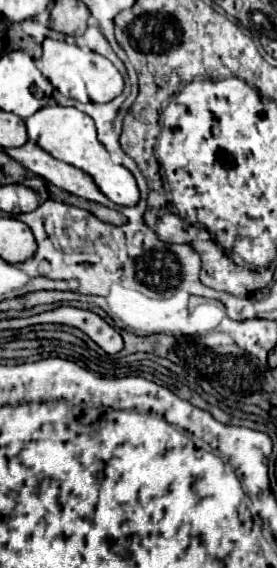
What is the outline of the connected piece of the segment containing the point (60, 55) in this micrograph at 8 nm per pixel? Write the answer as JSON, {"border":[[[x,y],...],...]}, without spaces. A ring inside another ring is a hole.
{"border":[[[46,38],[44,54],[36,61],[36,66],[62,96],[74,98],[80,102],[86,102],[86,98],[90,102],[110,102],[116,96],[120,96],[124,90],[124,78],[108,58],[92,50],[78,48],[76,44],[66,44],[66,42]]]}

